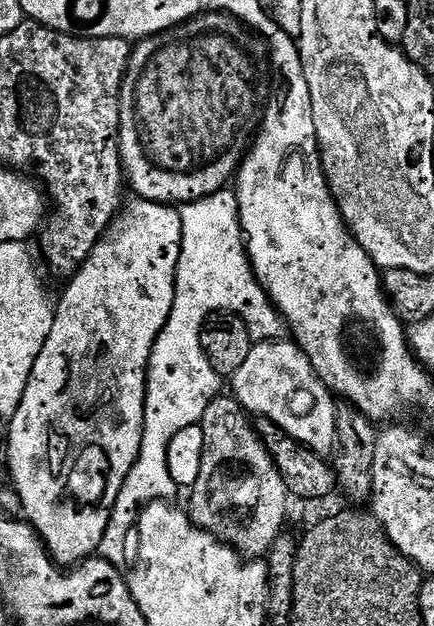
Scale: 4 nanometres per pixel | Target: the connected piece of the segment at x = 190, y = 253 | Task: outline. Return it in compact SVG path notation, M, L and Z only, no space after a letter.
M223 189L206 199L198 199L194 203L185 204L182 213L182 256L178 266L176 281L176 297L174 308L156 341L150 354L150 370L146 373L146 420L144 421L144 437L142 448L138 454L132 473L124 481L124 489L120 489L120 497L114 506L112 517L108 521L108 529L102 538L101 558L112 566L121 568L126 559L126 546L131 546L132 532L135 530L142 508L150 503L173 500L180 488L172 481L172 473L168 473L168 445L176 433L189 427L199 426L204 417L204 409L223 390L223 380L212 369L208 357L202 348L202 328L206 320L215 313L238 315L248 325L250 335L255 343L273 343L287 338L288 324L270 301L269 295L258 278L254 275L254 267L250 264L250 256L246 253L246 241L242 233L242 222L238 216L238 196L233 190Z

